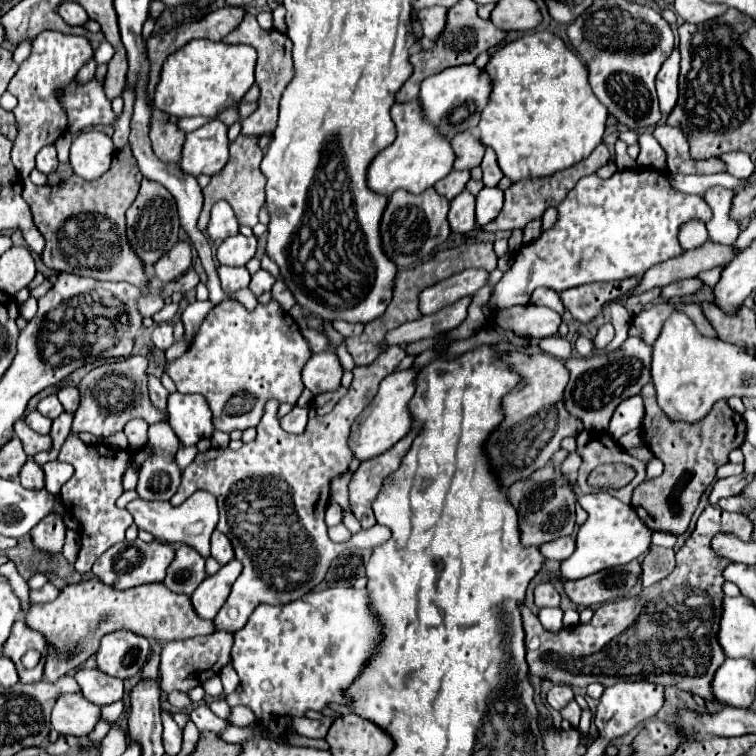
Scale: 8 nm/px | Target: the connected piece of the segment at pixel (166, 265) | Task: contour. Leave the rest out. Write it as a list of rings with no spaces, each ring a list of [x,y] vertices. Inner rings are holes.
[[[178,242],[166,256],[156,262],[156,276],[162,282],[172,282],[182,276],[192,264],[192,252],[188,242]]]

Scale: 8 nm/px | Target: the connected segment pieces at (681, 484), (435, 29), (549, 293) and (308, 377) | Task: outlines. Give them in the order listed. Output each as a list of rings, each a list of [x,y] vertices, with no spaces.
[[[646,384],[640,396],[644,398],[646,408],[646,416],[642,420],[642,440],[652,450],[652,454],[664,462],[664,472],[658,478],[642,482],[634,488],[632,506],[650,530],[682,534],[690,524],[690,516],[698,506],[702,492],[712,484],[718,466],[728,462],[730,450],[742,446],[746,424],[744,418],[734,412],[726,400],[714,404],[706,420],[700,420],[698,424],[672,424],[658,408],[652,384]]]
[[[434,6],[434,8],[426,8],[422,12],[418,12],[418,20],[422,20],[422,28],[424,28],[424,36],[430,40],[438,40],[438,36],[444,32],[446,28],[446,14],[448,10],[442,6]]]
[[[536,288],[532,298],[530,298],[530,304],[546,306],[546,308],[552,308],[554,312],[558,312],[558,314],[564,314],[564,304],[562,304],[558,292],[554,292],[550,288]]]
[[[324,350],[320,354],[312,354],[310,362],[306,362],[302,370],[302,382],[312,394],[332,392],[340,388],[342,366],[334,352]]]

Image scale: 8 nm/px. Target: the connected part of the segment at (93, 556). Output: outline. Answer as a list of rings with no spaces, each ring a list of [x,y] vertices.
[[[70,434],[58,454],[58,460],[74,466],[74,476],[62,486],[62,504],[80,522],[80,552],[76,560],[76,572],[90,572],[92,564],[106,552],[110,546],[124,540],[132,518],[126,518],[126,510],[116,508],[116,498],[120,496],[122,474],[130,466],[142,466],[152,456],[152,448],[144,446],[142,450],[118,450],[106,444],[84,444],[76,434]]]

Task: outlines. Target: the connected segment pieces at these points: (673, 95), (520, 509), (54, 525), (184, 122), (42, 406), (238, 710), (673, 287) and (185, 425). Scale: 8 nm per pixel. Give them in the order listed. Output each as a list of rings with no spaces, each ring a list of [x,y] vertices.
[[[678,48],[668,56],[656,76],[656,90],[660,100],[660,112],[668,116],[678,102],[678,72],[680,72],[680,52]]]
[[[550,464],[534,472],[530,480],[520,480],[518,484],[512,484],[506,496],[508,496],[508,502],[518,512],[518,528],[520,528],[520,538],[524,546],[540,546],[540,544],[552,542],[554,538],[572,534],[576,524],[576,514],[574,514],[576,496],[568,486],[568,480],[560,474],[560,470],[554,470]]]
[[[46,516],[46,520],[40,520],[34,528],[32,528],[32,544],[46,552],[48,556],[54,556],[62,550],[64,546],[64,532],[66,532],[66,526],[62,522],[60,516]]]
[[[203,116],[193,118],[180,118],[176,125],[179,128],[179,130],[187,134],[200,128],[204,124],[208,123],[210,120],[211,119],[204,118]]]
[[[52,394],[52,396],[46,396],[44,400],[40,400],[40,404],[38,404],[38,412],[54,420],[54,418],[58,418],[58,416],[64,412],[64,408],[62,408],[58,396]]]
[[[234,706],[228,716],[228,724],[232,726],[248,726],[254,722],[254,714],[246,706]]]
[[[690,278],[690,280],[680,280],[680,282],[674,282],[674,284],[668,284],[664,290],[662,290],[662,296],[672,300],[672,298],[682,298],[682,296],[690,296],[694,294],[696,290],[700,290],[704,286],[704,282],[700,278]]]
[[[180,394],[168,396],[168,424],[184,446],[194,446],[200,438],[210,438],[214,432],[212,412],[202,394]]]

